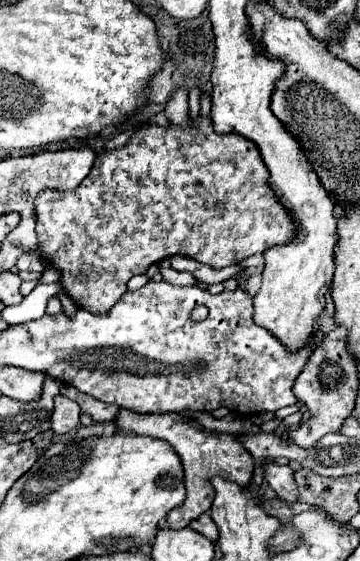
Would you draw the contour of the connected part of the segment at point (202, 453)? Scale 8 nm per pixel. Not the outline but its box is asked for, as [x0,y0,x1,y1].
[113,410,255,530]

